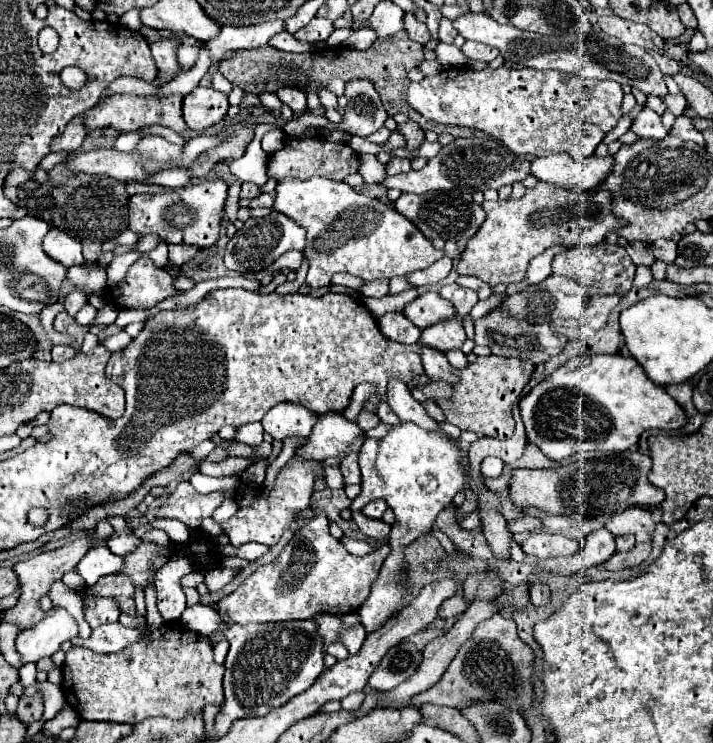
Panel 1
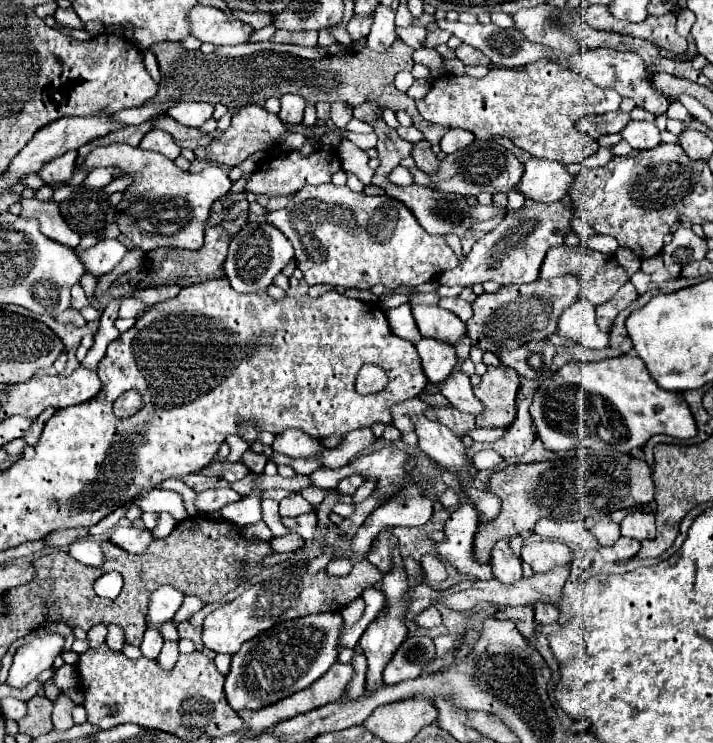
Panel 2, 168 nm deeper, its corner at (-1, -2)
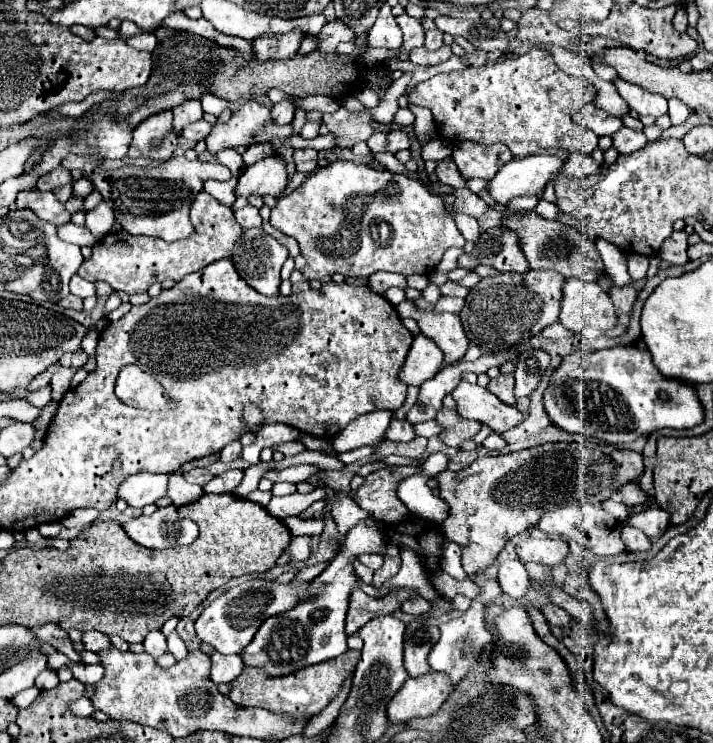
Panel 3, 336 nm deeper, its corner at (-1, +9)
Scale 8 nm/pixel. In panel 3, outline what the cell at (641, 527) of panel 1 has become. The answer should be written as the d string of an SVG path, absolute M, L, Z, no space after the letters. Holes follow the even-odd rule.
M649 507L649 509L643 509L635 515L629 517L629 525L631 527L637 527L641 529L647 537L661 537L665 533L665 529L669 527L669 519L671 515L659 507Z

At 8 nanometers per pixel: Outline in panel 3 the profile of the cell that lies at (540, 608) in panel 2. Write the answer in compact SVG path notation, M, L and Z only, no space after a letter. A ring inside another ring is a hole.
M547 603L547 605L543 605L541 607L541 613L545 615L545 619L549 621L549 625L553 625L553 627L567 627L569 623L571 623L571 615L567 615L561 607L557 607L557 605L553 605L553 603Z

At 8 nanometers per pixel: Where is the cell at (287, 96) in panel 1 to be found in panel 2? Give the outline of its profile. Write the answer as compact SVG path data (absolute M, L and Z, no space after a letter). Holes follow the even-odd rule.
M283 94L283 96L281 96L281 112L279 112L279 118L281 118L283 122L299 124L299 122L303 120L305 106L307 106L307 102L305 102L301 96Z

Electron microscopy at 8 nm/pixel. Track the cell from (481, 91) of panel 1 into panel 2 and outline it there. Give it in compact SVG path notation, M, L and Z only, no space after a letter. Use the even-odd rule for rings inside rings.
M537 62L525 68L491 68L483 78L471 76L453 76L445 74L437 78L427 92L425 98L417 100L419 114L433 124L441 124L447 128L463 128L477 134L477 140L487 140L489 136L509 138L517 148L529 152L531 156L557 160L561 164L583 162L599 150L599 142L579 130L575 130L575 122L587 114L603 114L609 110L617 110L621 104L621 96L613 88L599 88L591 84L591 80L575 74L569 68L561 68L555 62Z

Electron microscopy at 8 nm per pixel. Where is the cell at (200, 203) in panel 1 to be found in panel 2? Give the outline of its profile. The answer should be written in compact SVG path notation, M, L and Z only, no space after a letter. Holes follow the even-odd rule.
M111 144L101 146L89 152L81 168L97 166L129 166L129 174L135 176L135 184L129 186L119 204L119 230L137 244L143 252L155 250L159 246L169 248L187 248L195 250L203 246L203 224L209 220L211 208L231 190L231 180L227 172L219 166L209 166L199 174L179 170L173 160L163 158L157 152L141 150L139 146L129 144Z

